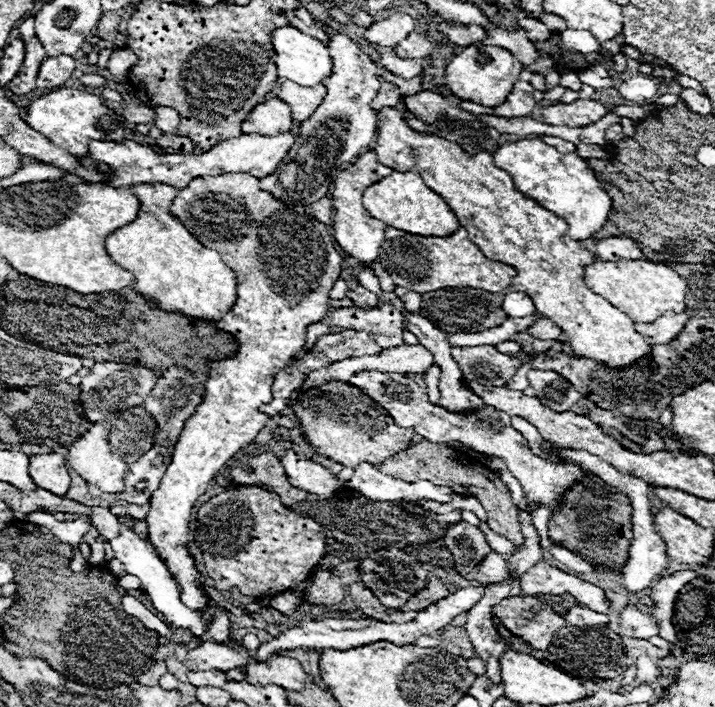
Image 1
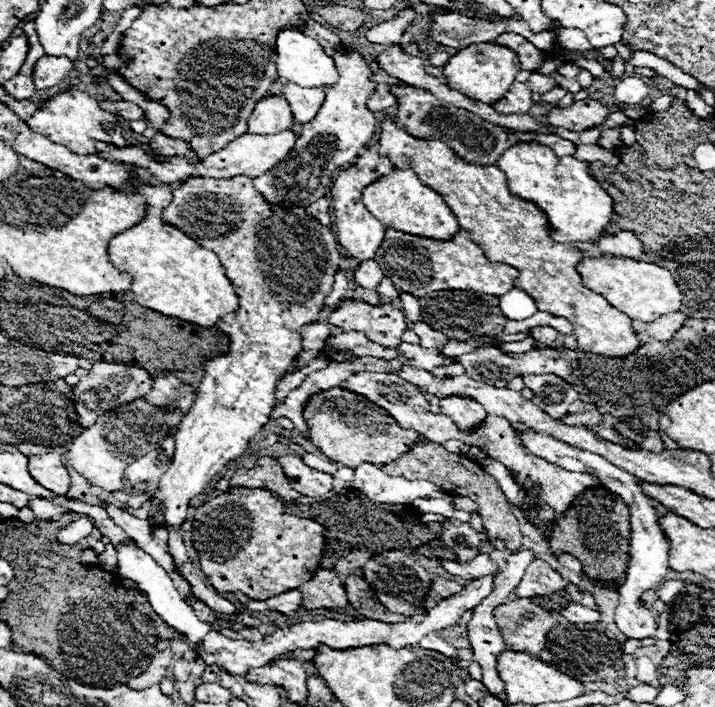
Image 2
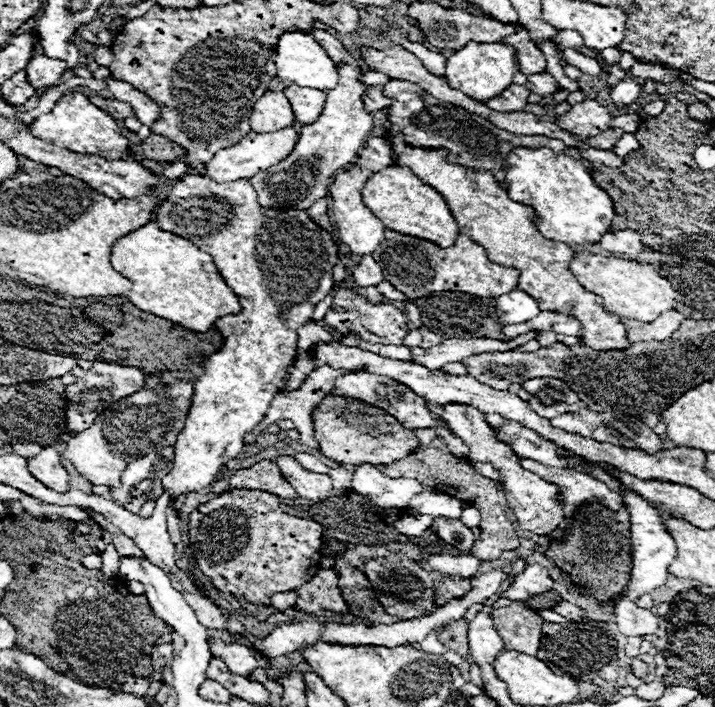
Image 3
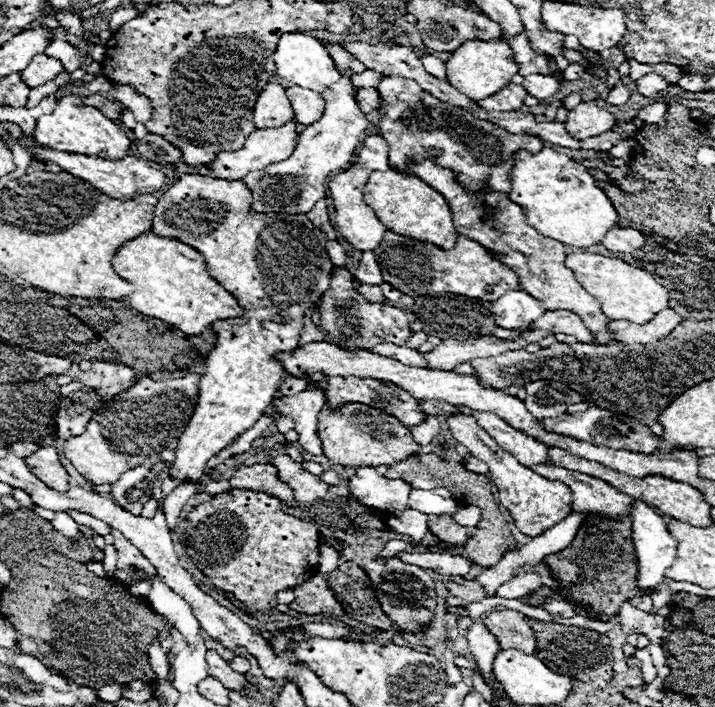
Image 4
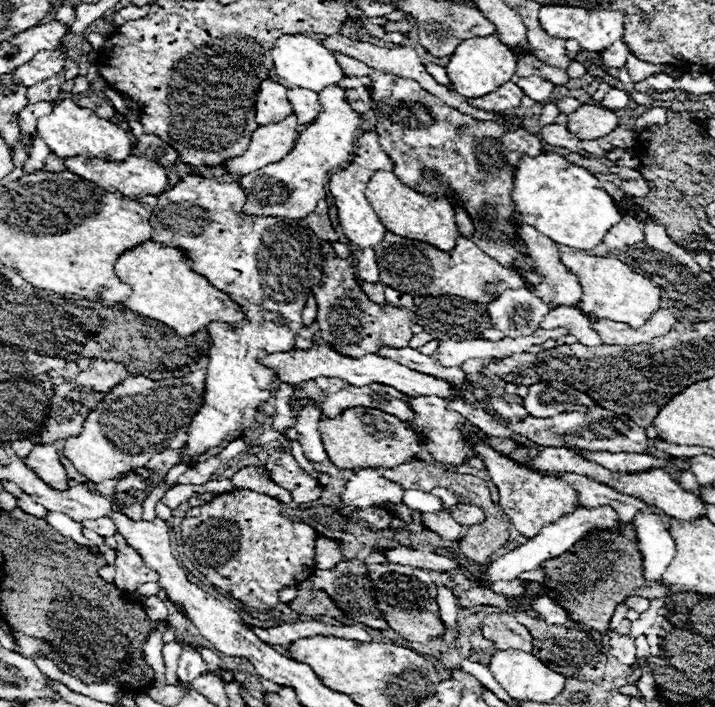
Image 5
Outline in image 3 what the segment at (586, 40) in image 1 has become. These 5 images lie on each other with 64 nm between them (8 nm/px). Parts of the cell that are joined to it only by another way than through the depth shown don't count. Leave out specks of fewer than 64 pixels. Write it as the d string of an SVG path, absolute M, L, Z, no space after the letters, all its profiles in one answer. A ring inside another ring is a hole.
M560 30L556 44L558 44L558 46L564 46L564 48L574 48L574 50L578 50L580 46L584 46L584 40L582 40L582 36L580 36L578 32Z

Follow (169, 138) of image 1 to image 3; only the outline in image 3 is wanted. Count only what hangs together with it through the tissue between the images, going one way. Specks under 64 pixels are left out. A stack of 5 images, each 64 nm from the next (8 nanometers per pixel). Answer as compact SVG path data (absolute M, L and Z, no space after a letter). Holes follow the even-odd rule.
M150 134L146 140L142 140L142 152L146 158L156 162L174 162L184 154L184 150L178 144L158 134Z

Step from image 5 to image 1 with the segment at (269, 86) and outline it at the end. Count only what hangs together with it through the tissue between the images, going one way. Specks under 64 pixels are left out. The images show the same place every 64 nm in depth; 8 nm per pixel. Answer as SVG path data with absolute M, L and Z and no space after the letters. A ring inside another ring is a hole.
M272 98L268 102L262 102L254 106L250 116L242 124L242 132L246 134L264 134L264 136L276 136L282 132L288 132L292 128L292 112L286 102L280 98Z

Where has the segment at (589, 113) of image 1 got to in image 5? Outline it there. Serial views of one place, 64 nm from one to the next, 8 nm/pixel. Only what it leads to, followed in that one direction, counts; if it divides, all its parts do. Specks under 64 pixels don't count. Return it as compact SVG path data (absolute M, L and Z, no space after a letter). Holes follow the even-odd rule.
M582 104L576 112L568 116L568 128L580 140L594 140L608 136L618 126L618 116L600 106Z

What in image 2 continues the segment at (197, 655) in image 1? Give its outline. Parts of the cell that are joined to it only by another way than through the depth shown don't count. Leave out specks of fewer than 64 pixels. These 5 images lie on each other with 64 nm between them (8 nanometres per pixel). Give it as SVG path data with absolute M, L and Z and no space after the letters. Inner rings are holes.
M482 576L472 580L462 592L444 598L442 602L438 602L434 608L430 608L424 614L414 614L408 622L402 624L384 624L378 620L360 620L360 622L340 622L340 620L320 620L320 622L300 622L288 628L278 628L274 634L266 636L260 642L248 642L248 640L230 640L218 632L210 632L204 642L202 642L202 652L204 652L204 660L206 666L210 664L222 664L226 668L226 672L230 674L240 674L246 676L246 672L250 668L258 668L268 664L270 660L286 654L286 652L294 652L298 648L304 650L314 650L318 644L326 644L330 648L354 648L354 646L374 646L374 644L388 644L392 648L404 648L404 646L416 646L426 634L448 628L452 624L456 624L460 620L460 616L466 610L476 608L494 588L494 576Z

